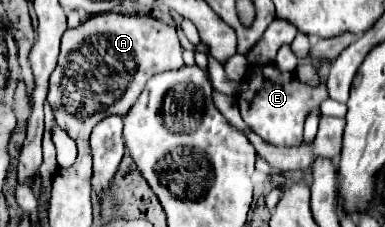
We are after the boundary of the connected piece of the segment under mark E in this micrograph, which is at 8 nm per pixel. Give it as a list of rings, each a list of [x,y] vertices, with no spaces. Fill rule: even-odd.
[[[267,64],[263,68],[251,68],[247,80],[243,80],[243,90],[237,98],[241,118],[273,146],[297,146],[303,140],[303,122],[311,108],[317,108],[321,100],[325,100],[325,66],[321,70],[321,86],[309,88],[301,84],[293,72],[279,72],[275,64]]]

